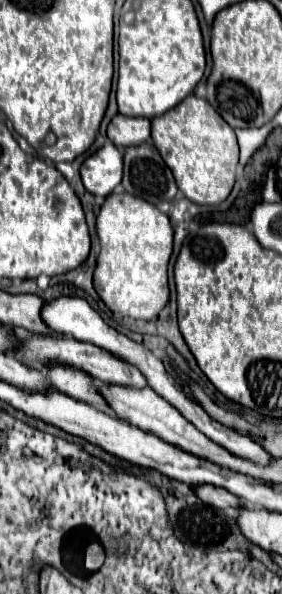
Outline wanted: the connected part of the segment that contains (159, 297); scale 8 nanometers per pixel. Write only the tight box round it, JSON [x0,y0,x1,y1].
[94,193,174,319]

